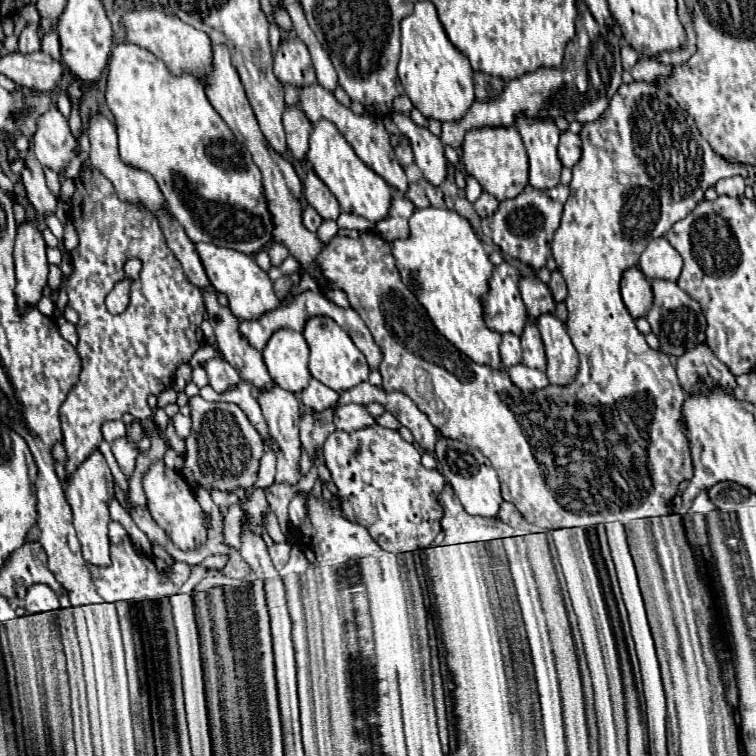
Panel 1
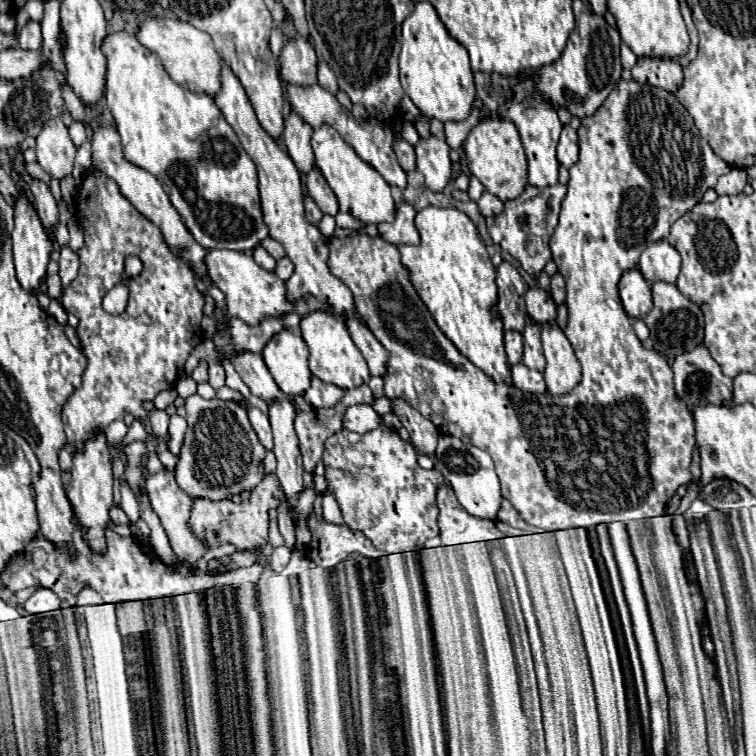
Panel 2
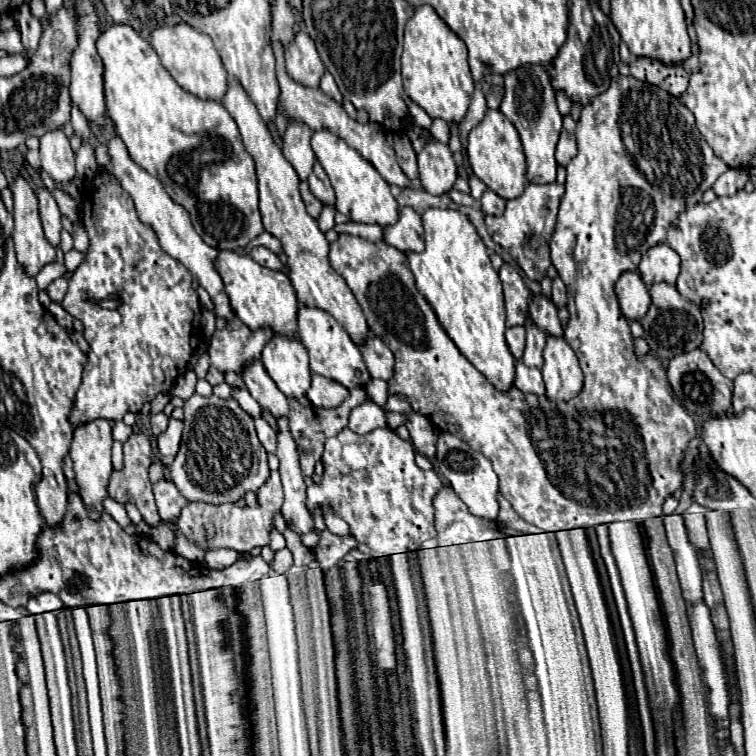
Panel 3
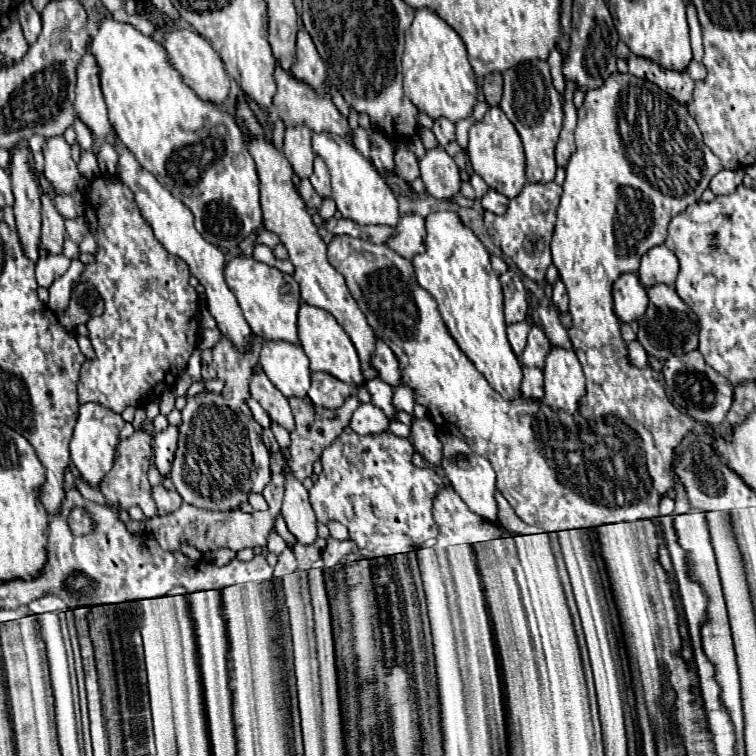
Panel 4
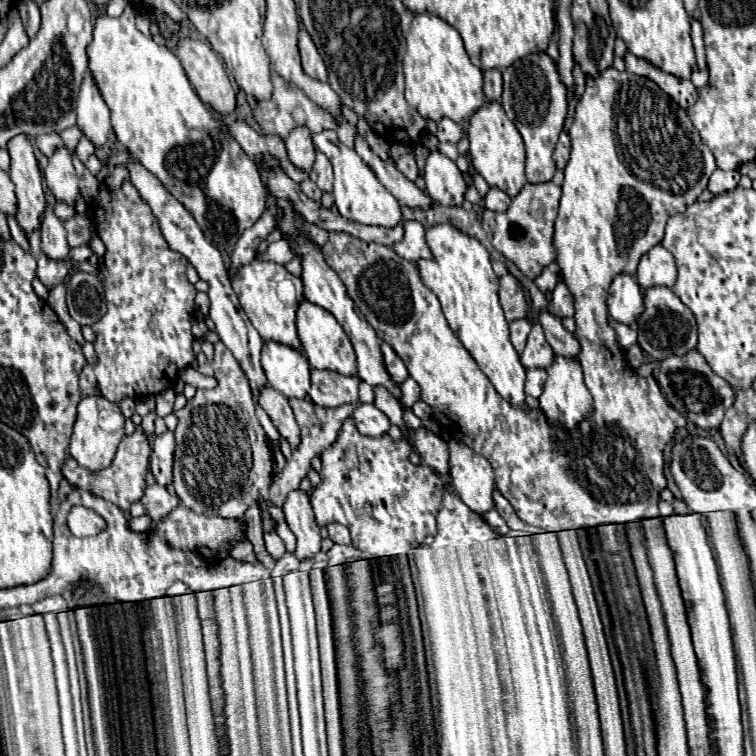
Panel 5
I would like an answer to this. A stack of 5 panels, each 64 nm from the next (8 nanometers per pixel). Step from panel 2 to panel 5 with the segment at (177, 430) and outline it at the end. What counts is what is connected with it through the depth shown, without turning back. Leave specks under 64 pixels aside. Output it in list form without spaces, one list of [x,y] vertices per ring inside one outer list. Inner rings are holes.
[[[168,430],[166,434],[154,438],[150,454],[150,472],[160,486],[172,484],[172,454],[174,454],[174,436]]]

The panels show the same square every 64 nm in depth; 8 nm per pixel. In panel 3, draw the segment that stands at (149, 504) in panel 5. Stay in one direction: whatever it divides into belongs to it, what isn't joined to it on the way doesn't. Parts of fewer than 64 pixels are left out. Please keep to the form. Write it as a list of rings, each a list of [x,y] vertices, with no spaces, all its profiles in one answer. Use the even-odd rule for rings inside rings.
[[[160,480],[158,484],[154,484],[154,496],[156,496],[156,504],[162,520],[176,520],[176,516],[180,514],[180,508],[184,508],[186,504],[178,488],[166,480]]]

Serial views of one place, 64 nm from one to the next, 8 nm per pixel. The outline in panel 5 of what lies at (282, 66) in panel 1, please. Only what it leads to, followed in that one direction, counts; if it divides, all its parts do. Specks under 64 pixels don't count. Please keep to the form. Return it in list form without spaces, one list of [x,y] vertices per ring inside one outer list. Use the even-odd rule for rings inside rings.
[[[300,30],[298,36],[298,46],[300,46],[300,56],[302,56],[302,68],[308,76],[326,82],[328,80],[328,72],[326,72],[326,64],[322,60],[322,56],[318,54],[312,38],[308,36],[306,30]]]

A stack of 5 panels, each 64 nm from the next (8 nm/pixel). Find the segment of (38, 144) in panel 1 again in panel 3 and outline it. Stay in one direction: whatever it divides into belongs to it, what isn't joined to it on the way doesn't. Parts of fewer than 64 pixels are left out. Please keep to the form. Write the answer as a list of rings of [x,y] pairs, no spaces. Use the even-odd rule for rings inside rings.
[[[62,130],[46,132],[40,138],[40,158],[42,170],[56,182],[56,184],[70,184],[76,170],[74,170],[74,152],[70,142]]]

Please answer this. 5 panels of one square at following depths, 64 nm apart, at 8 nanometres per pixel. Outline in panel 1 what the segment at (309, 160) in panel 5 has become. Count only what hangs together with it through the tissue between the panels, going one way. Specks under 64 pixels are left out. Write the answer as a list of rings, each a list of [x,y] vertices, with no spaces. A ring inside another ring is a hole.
[[[298,106],[286,108],[284,130],[286,130],[286,144],[288,144],[288,150],[292,152],[292,156],[300,162],[306,162],[308,136],[312,132],[312,124]]]

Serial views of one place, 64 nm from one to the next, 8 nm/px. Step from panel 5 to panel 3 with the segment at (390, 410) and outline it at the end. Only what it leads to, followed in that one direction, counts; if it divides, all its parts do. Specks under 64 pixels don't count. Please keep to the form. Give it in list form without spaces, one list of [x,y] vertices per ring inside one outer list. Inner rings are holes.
[[[372,378],[366,386],[366,394],[372,402],[376,402],[378,406],[386,406],[386,400],[388,400],[388,384],[384,380],[378,380],[378,378]]]

